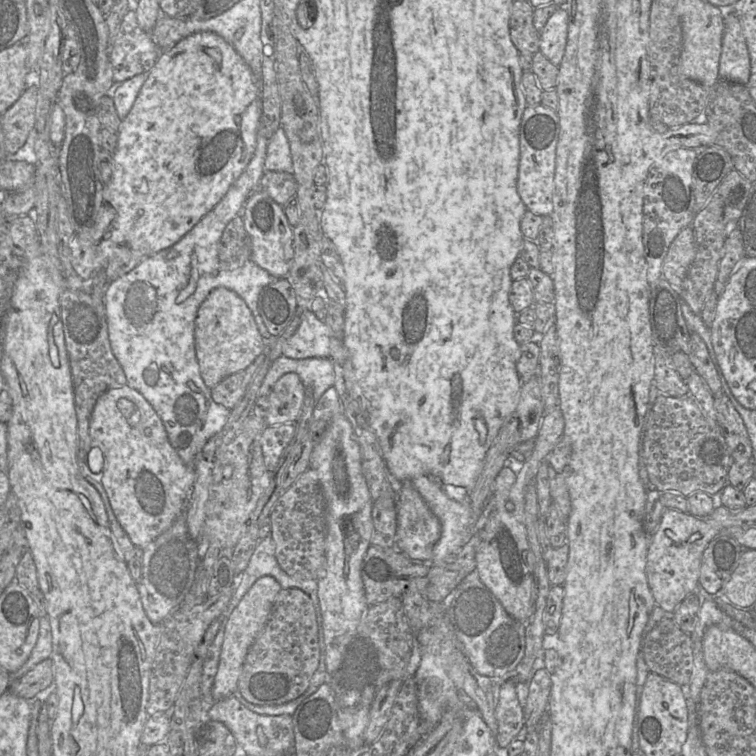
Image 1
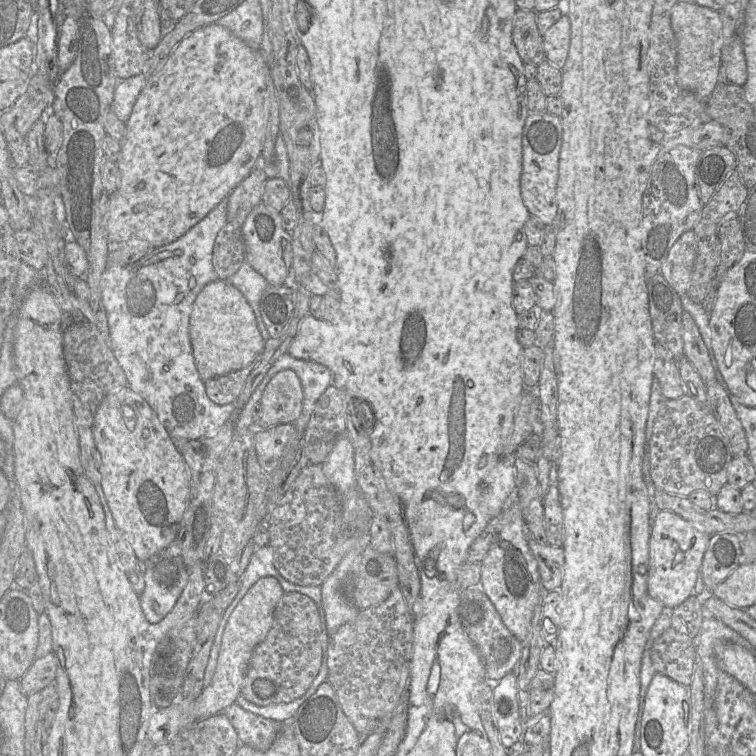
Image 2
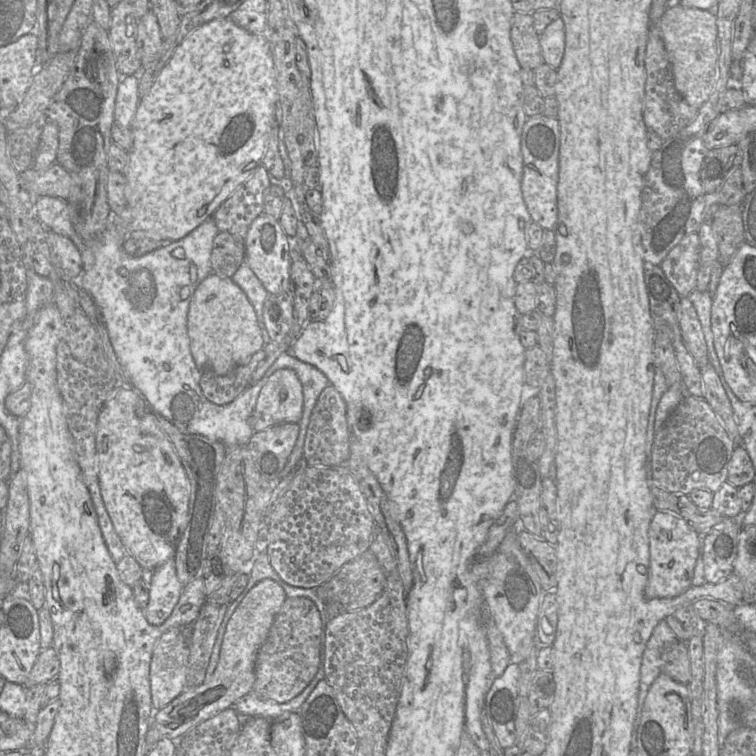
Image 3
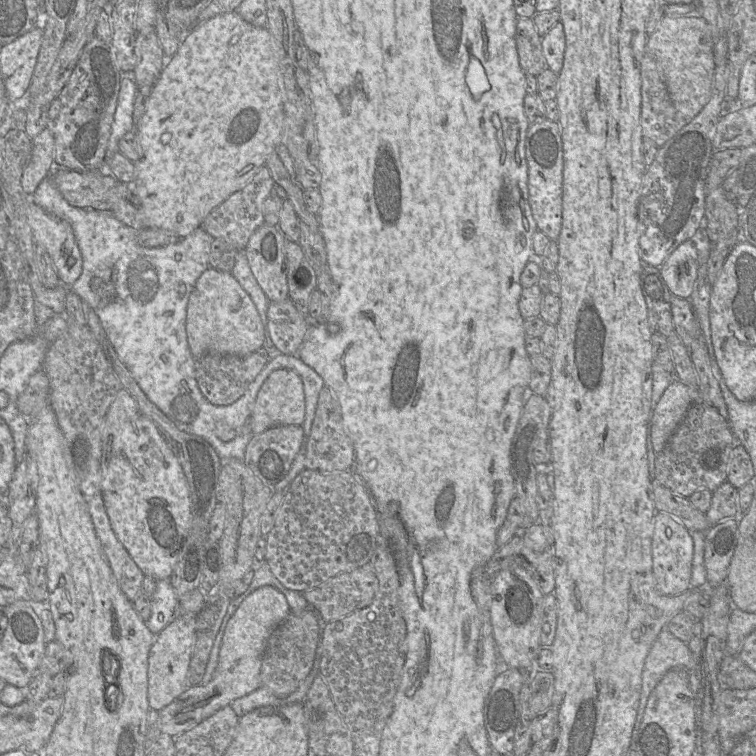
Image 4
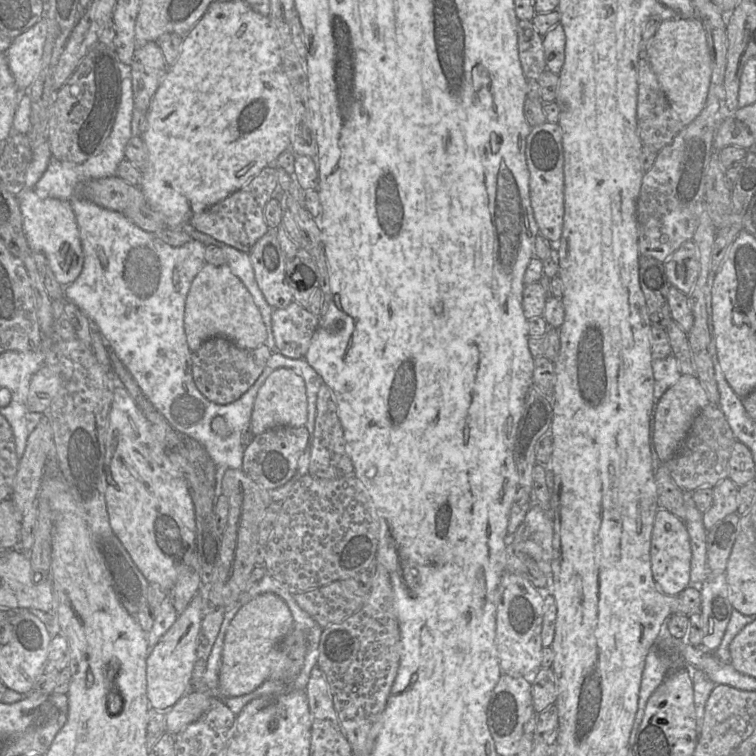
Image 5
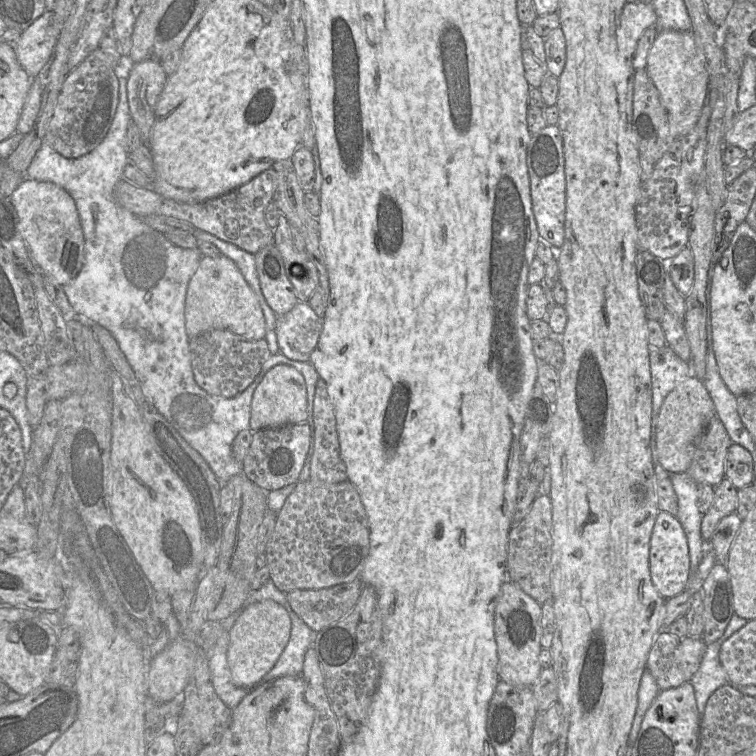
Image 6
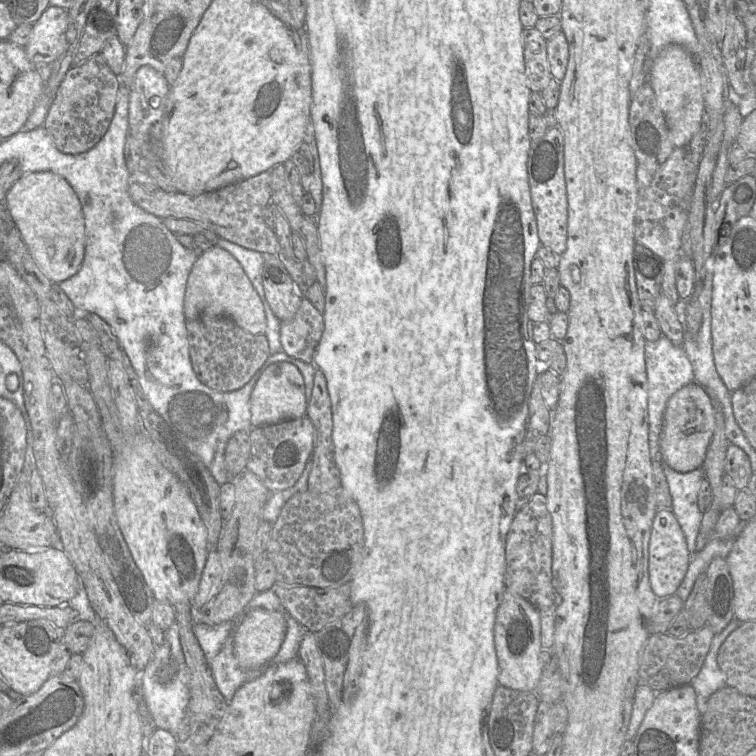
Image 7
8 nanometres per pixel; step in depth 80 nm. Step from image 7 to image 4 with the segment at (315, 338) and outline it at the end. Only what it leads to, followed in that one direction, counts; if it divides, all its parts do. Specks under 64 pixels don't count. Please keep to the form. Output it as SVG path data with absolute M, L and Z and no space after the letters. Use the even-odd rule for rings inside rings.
M290 298L270 302L267 320L269 334L276 349L285 355L296 355L312 321L297 310Z

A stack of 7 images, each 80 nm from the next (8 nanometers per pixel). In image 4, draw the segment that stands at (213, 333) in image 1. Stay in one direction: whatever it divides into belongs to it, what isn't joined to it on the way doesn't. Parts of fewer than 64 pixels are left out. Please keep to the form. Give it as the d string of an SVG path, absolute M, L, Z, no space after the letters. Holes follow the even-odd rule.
M209 267L197 279L186 311L186 335L194 359L207 353L247 356L263 347L264 328L255 304L232 273Z

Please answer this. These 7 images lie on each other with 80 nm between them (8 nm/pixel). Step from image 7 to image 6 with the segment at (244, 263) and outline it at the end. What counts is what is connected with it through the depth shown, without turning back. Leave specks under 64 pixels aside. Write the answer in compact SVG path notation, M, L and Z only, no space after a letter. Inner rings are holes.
M210 235L210 240L212 240L212 244L219 249L221 254L227 256L236 264L257 297L265 318L265 323L269 324L268 315L269 313L274 313L274 311L269 307L262 293L256 269L255 255L214 235Z

